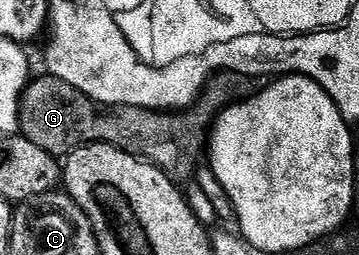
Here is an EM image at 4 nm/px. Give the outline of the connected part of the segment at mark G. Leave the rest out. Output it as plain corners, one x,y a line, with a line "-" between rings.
219,71
210,77
205,90
197,98
196,103
180,111
152,111
142,107
109,107
106,103
96,103
91,97
79,93
75,85
67,85
67,81
59,81
59,77
45,73
42,79
34,78
21,94
20,134
27,136
39,149
47,149
55,157
67,157
78,145
86,143
106,143
115,149
123,149
123,153
131,153
148,163
154,163
165,175
174,181
192,180
203,156
207,151
213,124
218,115
233,103
241,103
254,94
254,80
248,75
240,75
234,71

